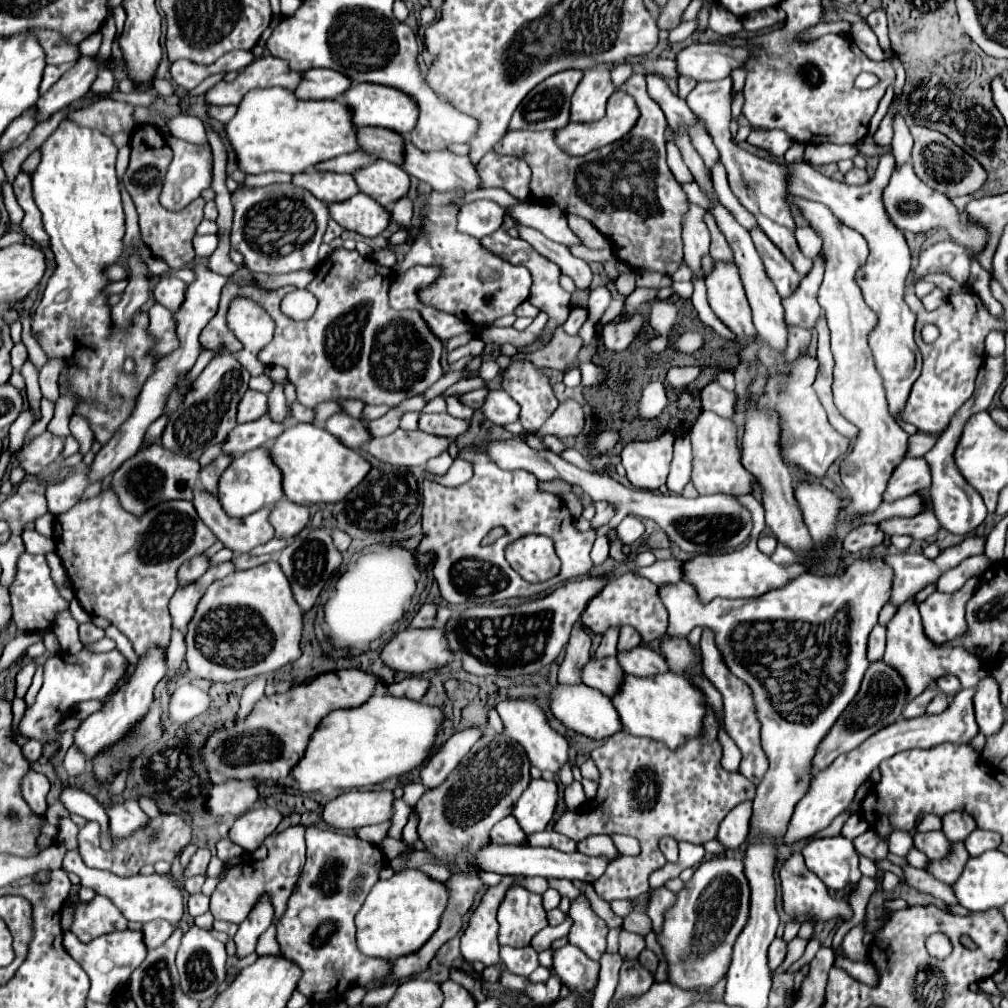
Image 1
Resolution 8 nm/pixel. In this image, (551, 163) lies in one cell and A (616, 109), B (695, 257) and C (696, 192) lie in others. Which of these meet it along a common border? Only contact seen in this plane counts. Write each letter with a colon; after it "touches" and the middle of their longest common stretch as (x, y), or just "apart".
A: touches (609, 142)
B: touches (681, 232)
C: touches (685, 193)

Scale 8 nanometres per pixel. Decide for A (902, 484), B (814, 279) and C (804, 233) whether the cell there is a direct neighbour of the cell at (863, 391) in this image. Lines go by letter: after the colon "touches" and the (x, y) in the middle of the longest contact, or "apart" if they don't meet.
A: touches (890, 477)
B: touches (819, 284)
C: touches (819, 239)

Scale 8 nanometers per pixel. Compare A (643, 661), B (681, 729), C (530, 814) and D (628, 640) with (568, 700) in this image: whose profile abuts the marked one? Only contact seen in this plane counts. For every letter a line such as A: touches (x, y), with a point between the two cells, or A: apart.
A: apart
B: touches (616, 712)
C: apart
D: apart

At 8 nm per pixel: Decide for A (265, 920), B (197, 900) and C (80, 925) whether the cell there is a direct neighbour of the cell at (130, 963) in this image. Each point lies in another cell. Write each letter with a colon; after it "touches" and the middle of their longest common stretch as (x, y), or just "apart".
A: apart
B: apart
C: touches (96, 937)

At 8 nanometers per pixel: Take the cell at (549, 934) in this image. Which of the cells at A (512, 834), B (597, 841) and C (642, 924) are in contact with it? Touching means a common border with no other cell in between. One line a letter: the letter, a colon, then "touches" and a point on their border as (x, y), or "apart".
A: apart
B: apart
C: apart

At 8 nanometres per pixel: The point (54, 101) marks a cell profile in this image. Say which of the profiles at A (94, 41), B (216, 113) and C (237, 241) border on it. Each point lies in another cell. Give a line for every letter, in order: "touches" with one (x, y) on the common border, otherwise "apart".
A: touches (88, 55)
B: apart
C: apart

